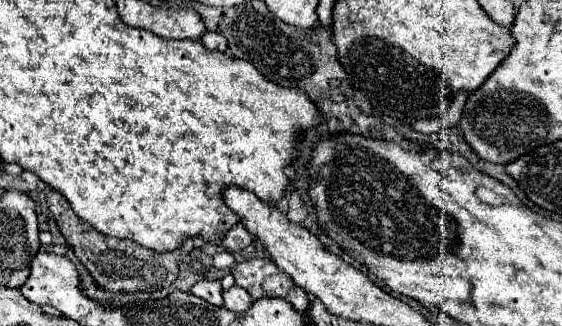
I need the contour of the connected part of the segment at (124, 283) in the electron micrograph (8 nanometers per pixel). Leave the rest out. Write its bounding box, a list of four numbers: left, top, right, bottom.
[46,190,210,292]

